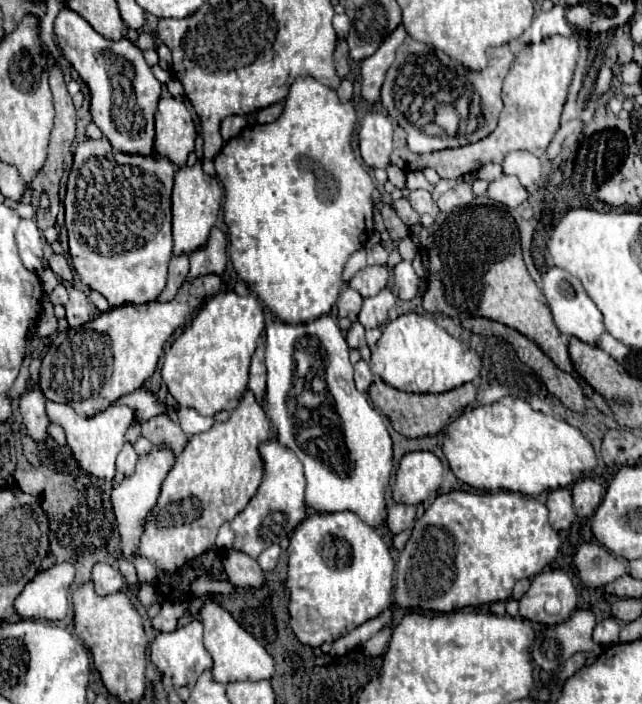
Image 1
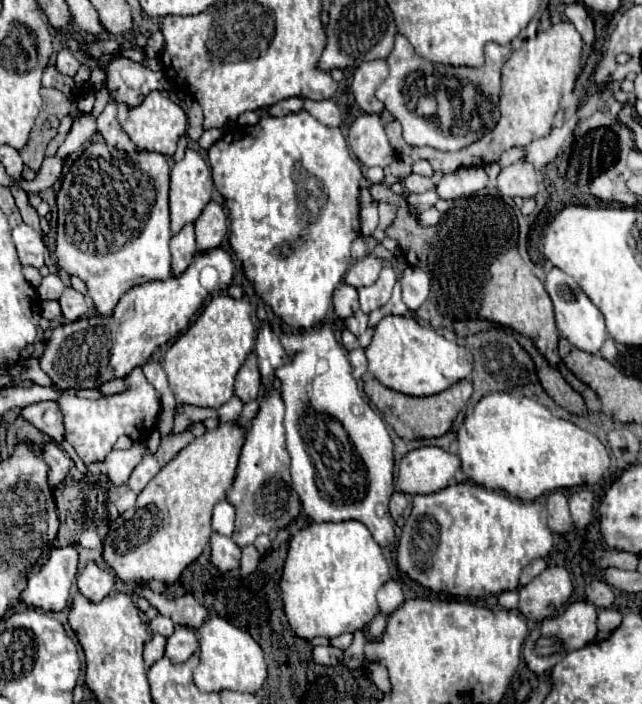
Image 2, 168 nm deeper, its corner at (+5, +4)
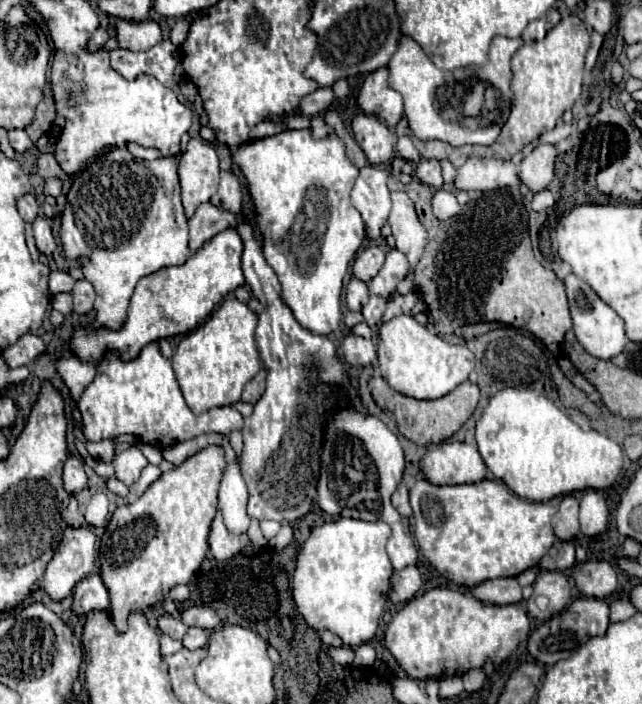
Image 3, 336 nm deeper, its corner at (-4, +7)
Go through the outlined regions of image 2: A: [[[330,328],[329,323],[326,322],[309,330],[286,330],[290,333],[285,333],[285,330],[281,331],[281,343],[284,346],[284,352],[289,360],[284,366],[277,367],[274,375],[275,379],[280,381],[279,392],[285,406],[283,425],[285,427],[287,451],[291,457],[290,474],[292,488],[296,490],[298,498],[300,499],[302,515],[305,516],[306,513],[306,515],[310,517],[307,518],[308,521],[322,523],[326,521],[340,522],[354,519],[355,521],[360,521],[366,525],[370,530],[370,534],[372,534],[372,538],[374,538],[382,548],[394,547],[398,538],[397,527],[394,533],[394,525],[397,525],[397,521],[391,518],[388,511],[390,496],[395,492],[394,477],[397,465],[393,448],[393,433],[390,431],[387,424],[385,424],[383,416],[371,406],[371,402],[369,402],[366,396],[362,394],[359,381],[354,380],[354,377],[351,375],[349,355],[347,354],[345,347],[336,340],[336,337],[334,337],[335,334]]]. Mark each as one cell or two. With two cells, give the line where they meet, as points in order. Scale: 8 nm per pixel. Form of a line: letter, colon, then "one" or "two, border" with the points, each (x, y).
A: one

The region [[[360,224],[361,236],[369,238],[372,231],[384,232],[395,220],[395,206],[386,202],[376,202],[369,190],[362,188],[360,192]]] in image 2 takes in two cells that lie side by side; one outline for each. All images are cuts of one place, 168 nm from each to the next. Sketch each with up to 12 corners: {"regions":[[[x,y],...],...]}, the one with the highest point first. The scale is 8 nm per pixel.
{"regions":[[[362,188],[361,236],[378,231],[379,209],[369,190]],[[377,202],[378,231],[384,232],[395,220],[395,206]]]}

